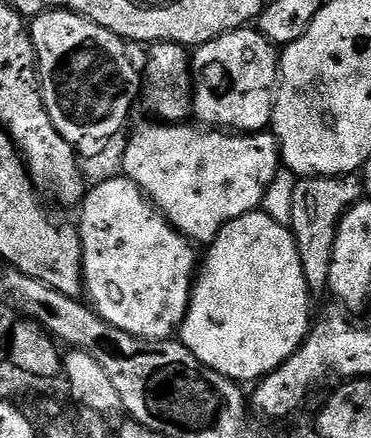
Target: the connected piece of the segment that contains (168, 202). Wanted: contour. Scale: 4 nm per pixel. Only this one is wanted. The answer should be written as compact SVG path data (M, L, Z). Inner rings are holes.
M148 121L130 136L125 155L121 158L120 173L130 178L185 238L197 244L208 244L231 220L253 210L261 210L265 187L272 184L277 171L283 166L281 146L272 132L243 134L202 128L197 124L189 126Z

